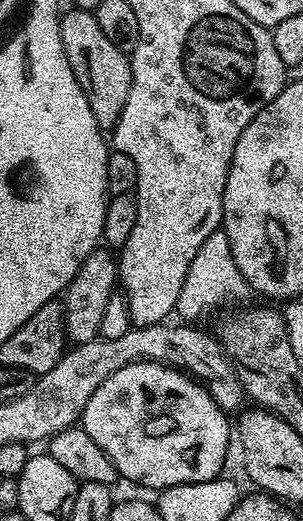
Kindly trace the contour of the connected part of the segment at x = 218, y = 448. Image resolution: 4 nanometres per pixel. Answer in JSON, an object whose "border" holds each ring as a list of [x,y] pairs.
{"border":[[[144,360],[134,362],[117,372],[113,372],[113,376],[104,380],[101,388],[97,388],[97,392],[93,392],[93,396],[89,396],[89,404],[85,404],[83,409],[81,428],[91,437],[93,444],[97,444],[97,448],[101,448],[101,452],[105,452],[105,456],[109,456],[115,473],[120,479],[128,478],[129,481],[136,482],[139,486],[148,486],[153,492],[160,492],[173,485],[213,481],[214,478],[218,478],[224,473],[223,461],[227,458],[227,449],[233,446],[233,426],[232,423],[231,426],[227,423],[227,418],[229,418],[228,411],[221,409],[217,400],[213,400],[213,396],[202,382],[196,382],[191,375],[184,374],[182,370],[176,367],[164,366],[161,362]]]}

